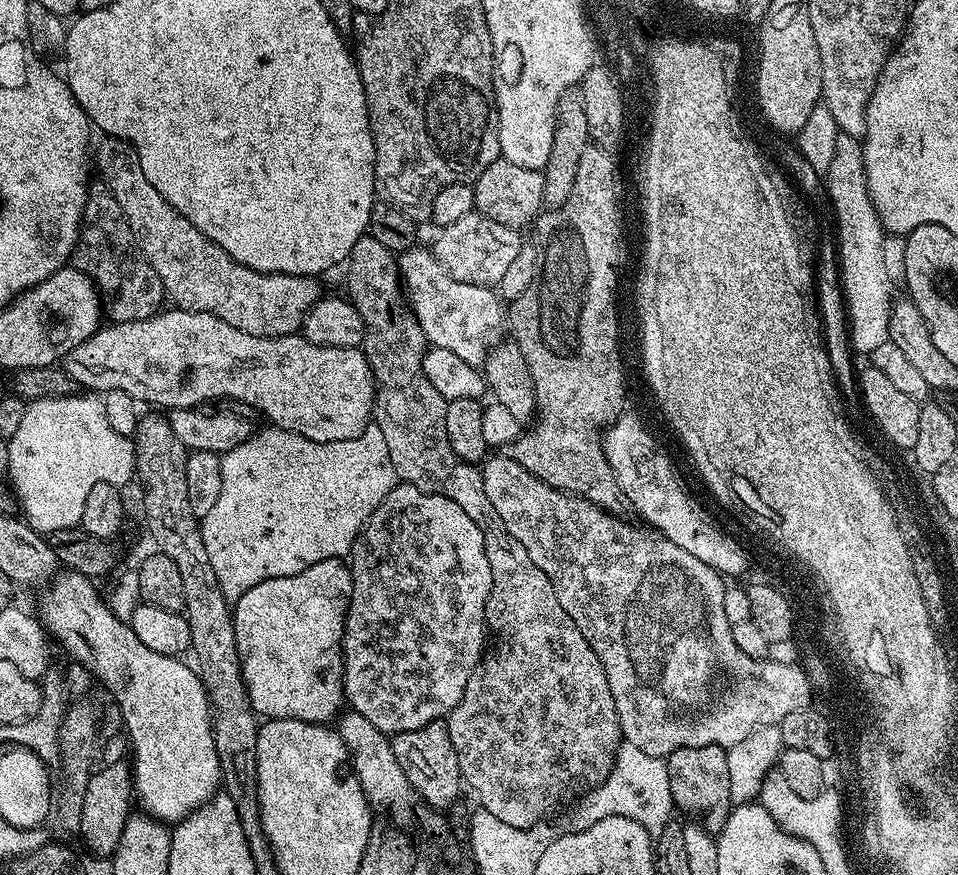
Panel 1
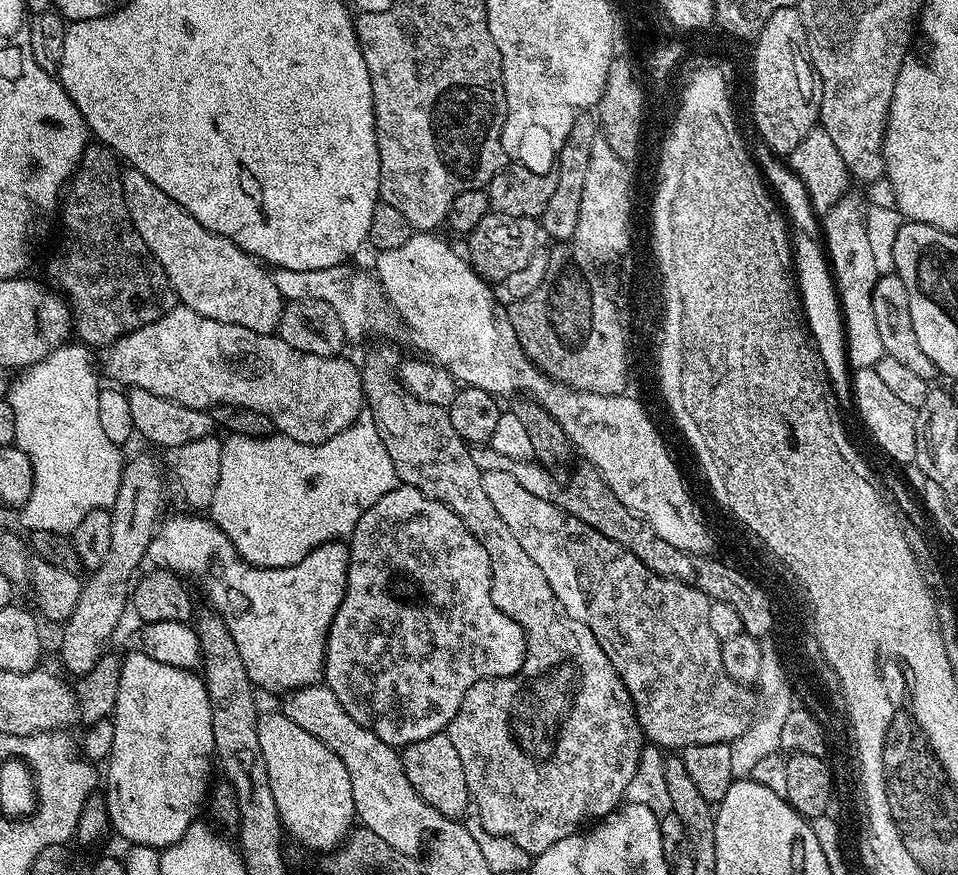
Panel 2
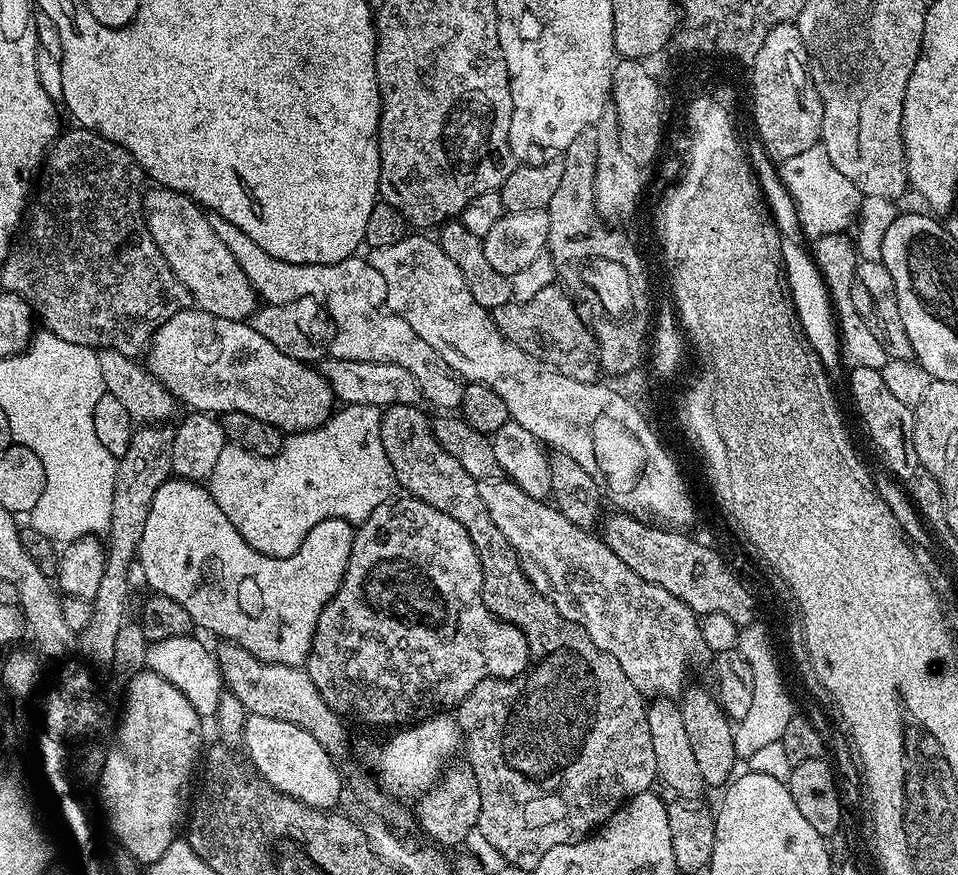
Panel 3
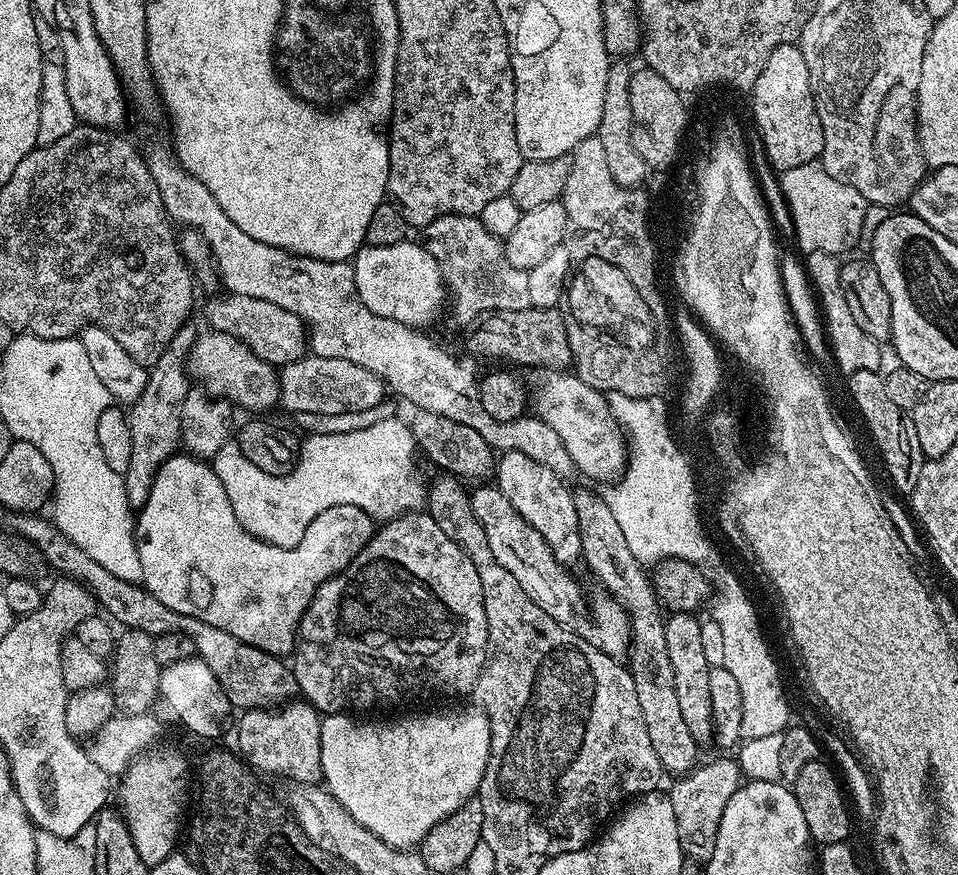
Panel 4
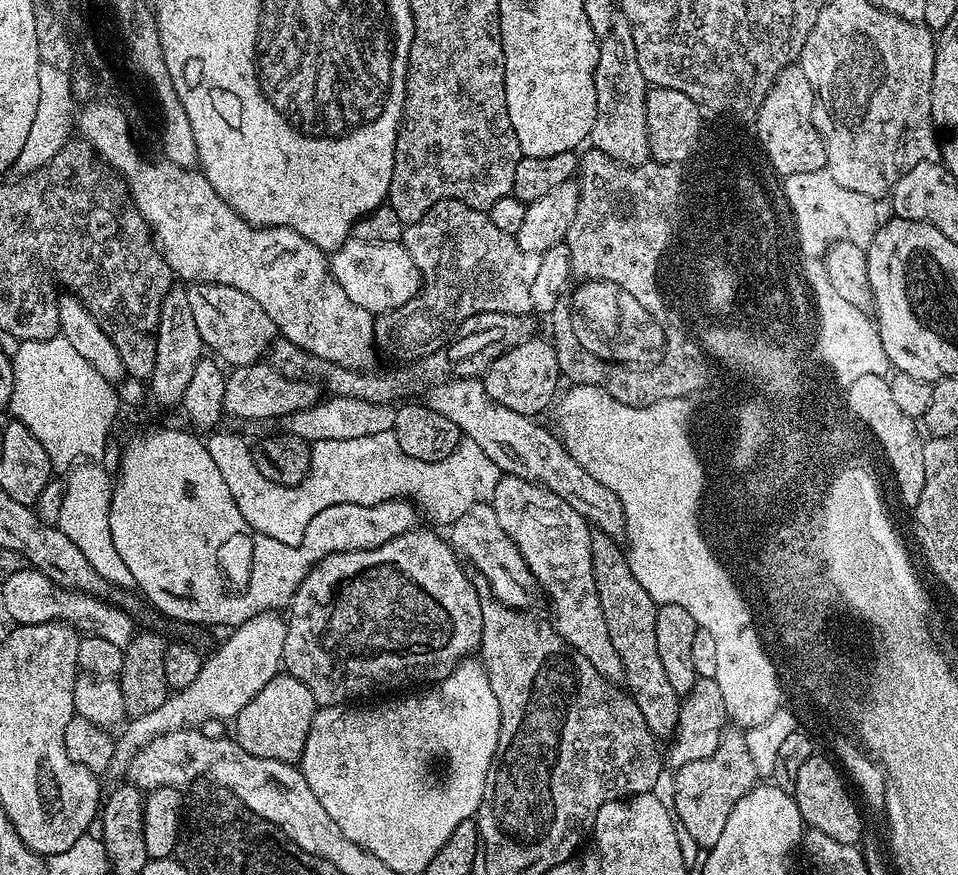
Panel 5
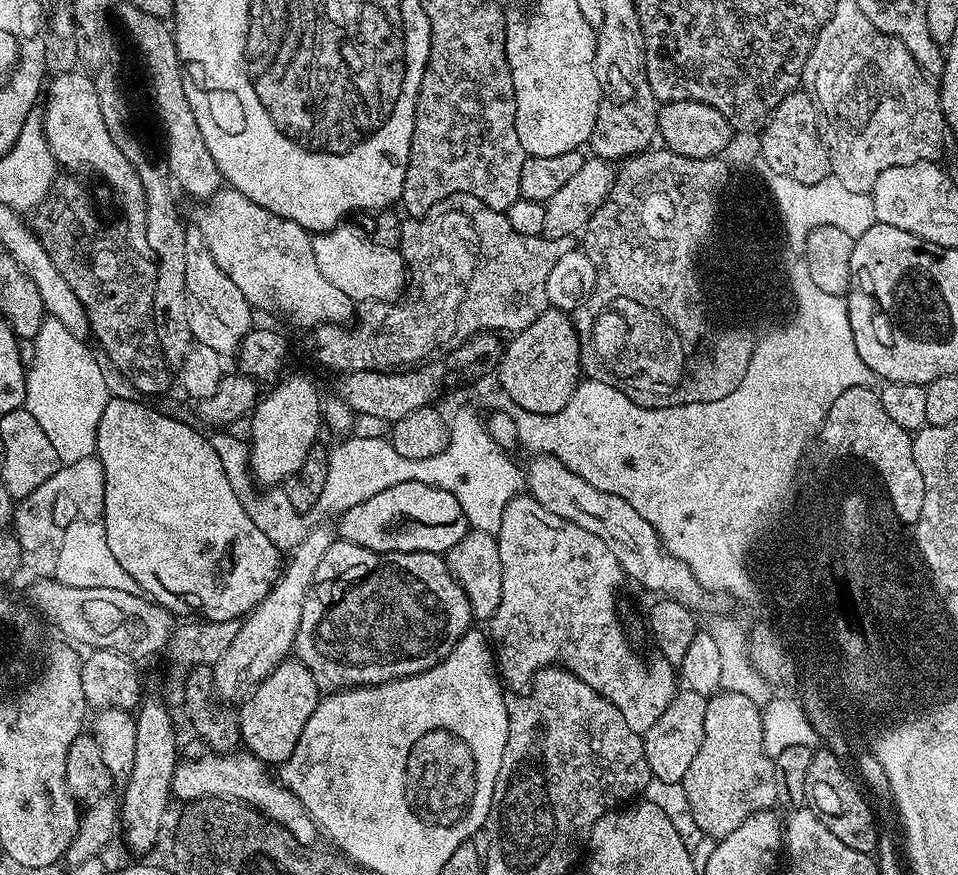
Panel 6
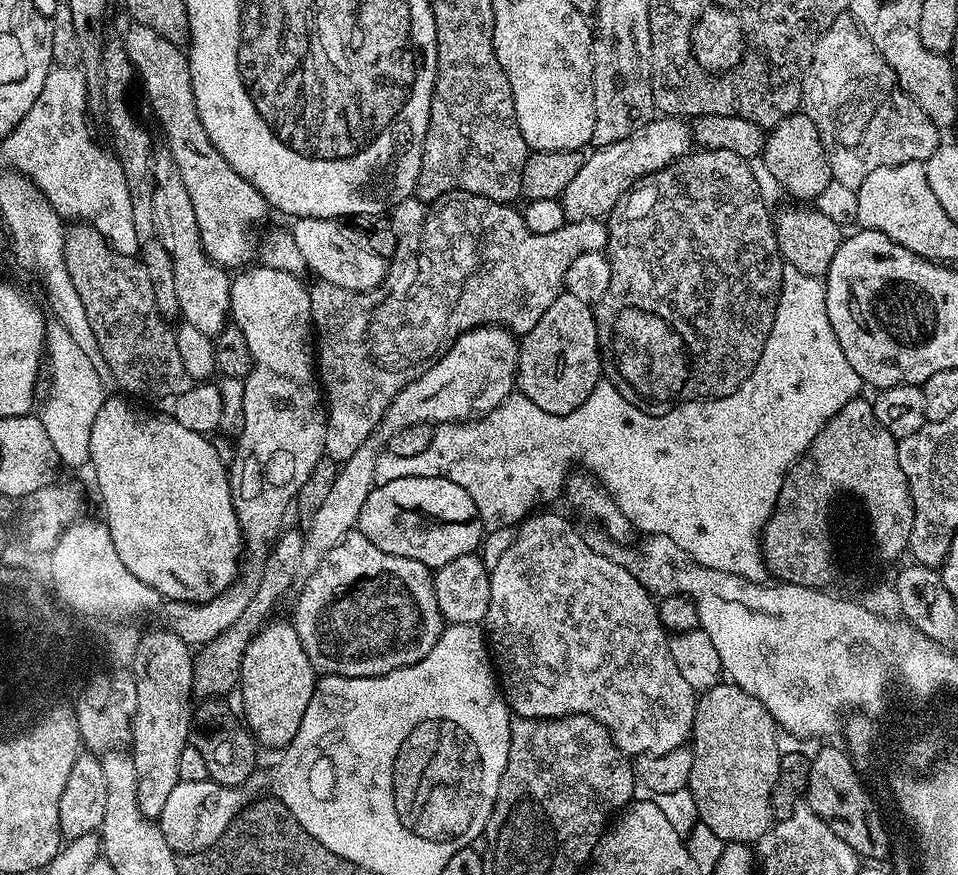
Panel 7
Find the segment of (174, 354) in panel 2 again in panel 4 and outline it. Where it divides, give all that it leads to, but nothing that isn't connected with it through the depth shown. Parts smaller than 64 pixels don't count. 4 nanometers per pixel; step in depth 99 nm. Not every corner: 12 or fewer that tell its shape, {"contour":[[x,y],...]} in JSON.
{"contour":[[204,330],[191,379],[249,414],[280,402],[277,369],[230,334]]}

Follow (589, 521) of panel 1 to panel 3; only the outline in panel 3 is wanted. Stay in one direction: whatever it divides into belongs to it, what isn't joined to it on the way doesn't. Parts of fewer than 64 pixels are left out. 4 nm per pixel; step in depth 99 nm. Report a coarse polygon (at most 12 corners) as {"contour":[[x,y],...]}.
{"contour":[[515,480],[478,494],[564,619],[646,698],[709,655],[701,617]]}

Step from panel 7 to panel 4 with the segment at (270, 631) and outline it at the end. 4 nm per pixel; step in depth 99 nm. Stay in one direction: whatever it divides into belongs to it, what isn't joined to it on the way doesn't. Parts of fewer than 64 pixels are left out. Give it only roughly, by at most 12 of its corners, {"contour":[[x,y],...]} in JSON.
{"contour":[[296,698],[248,710],[239,755],[257,773],[321,779],[320,722]]}

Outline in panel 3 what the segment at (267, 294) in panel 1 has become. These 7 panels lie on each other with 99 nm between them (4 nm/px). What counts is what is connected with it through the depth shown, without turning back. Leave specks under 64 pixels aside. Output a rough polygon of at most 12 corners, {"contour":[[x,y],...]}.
{"contour":[[144,192],[146,226],[193,305],[247,321],[258,295],[205,209]]}

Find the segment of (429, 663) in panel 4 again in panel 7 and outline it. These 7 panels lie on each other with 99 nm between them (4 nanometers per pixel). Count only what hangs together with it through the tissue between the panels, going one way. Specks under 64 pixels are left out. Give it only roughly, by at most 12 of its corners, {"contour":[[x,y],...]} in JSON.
{"contour":[[344,536],[296,600],[320,676],[390,674],[446,627],[433,569]]}

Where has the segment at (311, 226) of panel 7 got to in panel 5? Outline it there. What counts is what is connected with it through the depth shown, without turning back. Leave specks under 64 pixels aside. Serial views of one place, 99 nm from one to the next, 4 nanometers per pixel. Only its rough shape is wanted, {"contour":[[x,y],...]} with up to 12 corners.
{"contour":[[350,238],[331,253],[350,302],[373,314],[422,287],[403,243]]}

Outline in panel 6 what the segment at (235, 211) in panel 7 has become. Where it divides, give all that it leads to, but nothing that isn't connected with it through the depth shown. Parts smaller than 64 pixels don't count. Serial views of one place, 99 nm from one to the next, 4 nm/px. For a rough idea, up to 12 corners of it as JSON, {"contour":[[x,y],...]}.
{"contour":[[130,2],[118,20],[149,64],[166,171],[196,202],[222,177],[198,130],[173,29]]}

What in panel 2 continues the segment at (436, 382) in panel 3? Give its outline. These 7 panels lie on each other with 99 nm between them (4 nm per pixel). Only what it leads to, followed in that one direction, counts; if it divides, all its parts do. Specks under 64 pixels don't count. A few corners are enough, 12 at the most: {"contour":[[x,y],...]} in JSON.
{"contour":[[277,268],[285,301],[321,300],[345,341],[388,338],[398,317],[371,271]]}

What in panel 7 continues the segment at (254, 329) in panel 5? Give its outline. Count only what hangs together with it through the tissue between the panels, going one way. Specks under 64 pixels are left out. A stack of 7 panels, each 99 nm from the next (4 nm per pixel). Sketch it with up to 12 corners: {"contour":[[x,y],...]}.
{"contour":[[167,147],[155,149],[156,221],[183,323],[215,338],[232,280],[206,254]]}

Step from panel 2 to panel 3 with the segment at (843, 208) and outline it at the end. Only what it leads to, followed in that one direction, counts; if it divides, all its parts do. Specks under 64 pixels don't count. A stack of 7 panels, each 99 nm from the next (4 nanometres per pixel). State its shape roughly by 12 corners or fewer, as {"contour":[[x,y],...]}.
{"contour":[[851,235],[810,248],[834,301],[845,365],[889,360],[852,301],[858,263]]}

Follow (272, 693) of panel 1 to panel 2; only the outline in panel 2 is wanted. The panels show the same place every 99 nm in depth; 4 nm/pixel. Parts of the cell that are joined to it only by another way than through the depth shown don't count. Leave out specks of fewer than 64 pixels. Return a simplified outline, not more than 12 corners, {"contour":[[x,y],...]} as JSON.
{"contour":[[165,515],[147,559],[201,590],[257,689],[321,683],[348,544],[255,568]]}

